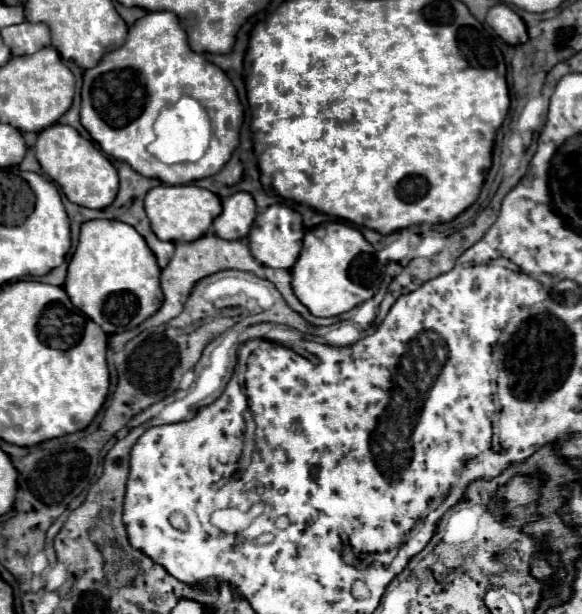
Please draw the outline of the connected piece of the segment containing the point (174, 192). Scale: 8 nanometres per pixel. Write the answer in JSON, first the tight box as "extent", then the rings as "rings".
{"extent":[144,184,222,242],"rings":[[[160,184],[152,188],[144,198],[144,208],[152,226],[152,232],[166,242],[192,242],[200,236],[204,236],[216,216],[220,216],[222,204],[216,194],[212,194],[206,188],[188,184],[188,186],[166,186]]]}

